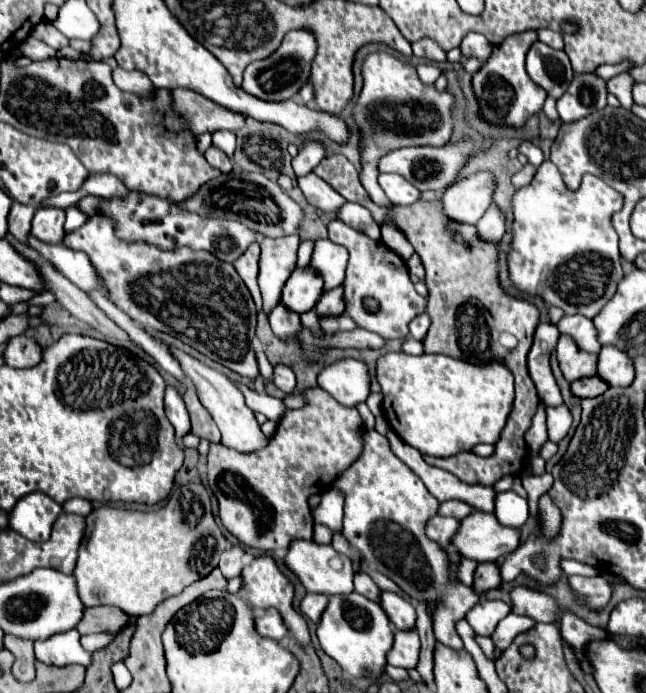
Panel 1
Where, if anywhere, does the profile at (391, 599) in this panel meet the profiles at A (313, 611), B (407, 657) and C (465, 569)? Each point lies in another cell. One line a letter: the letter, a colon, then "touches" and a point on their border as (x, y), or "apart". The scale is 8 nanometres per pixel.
A: apart
B: touches (404, 629)
C: apart

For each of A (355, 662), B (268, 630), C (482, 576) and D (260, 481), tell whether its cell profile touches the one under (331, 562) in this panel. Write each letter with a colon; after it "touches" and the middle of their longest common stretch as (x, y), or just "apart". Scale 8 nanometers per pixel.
A: touches (340, 593)
B: apart
C: apart
D: touches (293, 539)

